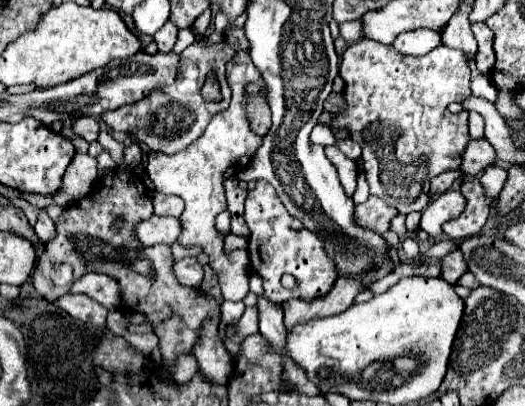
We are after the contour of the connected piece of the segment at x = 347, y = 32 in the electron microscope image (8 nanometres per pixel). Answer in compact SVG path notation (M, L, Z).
M361 20L344 22L339 25L341 37L347 42L354 42L362 37L363 24Z

